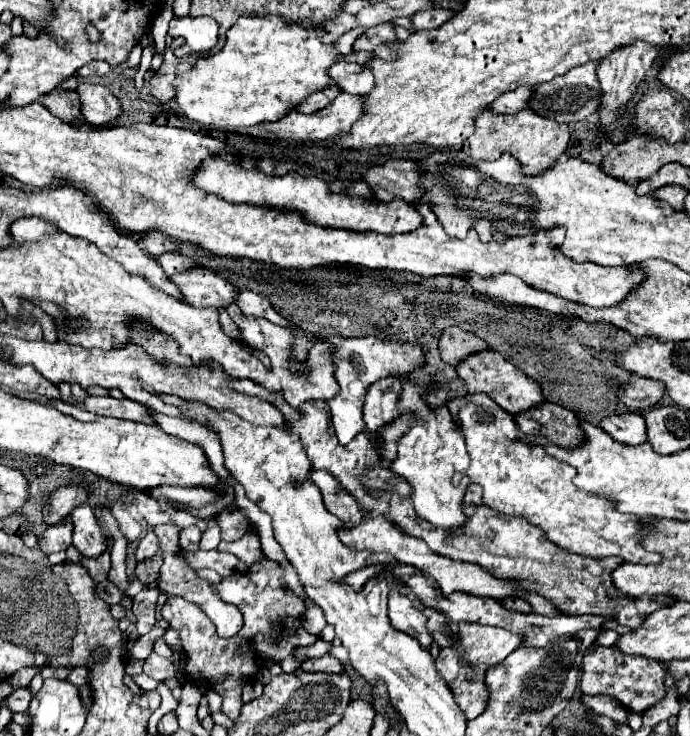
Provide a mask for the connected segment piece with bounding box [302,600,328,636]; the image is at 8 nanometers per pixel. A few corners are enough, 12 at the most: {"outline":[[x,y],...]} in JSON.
{"outline":[[306,600],[302,626],[310,634],[320,636],[326,618],[318,606]]}

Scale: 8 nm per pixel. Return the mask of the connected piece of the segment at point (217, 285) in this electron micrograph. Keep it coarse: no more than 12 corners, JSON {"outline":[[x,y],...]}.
{"outline":[[204,266],[170,276],[192,306],[228,306],[234,286]]}

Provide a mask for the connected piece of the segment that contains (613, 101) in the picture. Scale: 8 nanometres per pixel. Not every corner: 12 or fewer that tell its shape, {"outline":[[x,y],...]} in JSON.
{"outline":[[638,40],[600,60],[600,128],[616,122],[658,46]]}

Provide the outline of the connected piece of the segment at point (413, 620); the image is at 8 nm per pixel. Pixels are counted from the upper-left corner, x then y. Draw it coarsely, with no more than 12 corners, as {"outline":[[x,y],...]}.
{"outline":[[398,590],[388,596],[388,618],[394,628],[430,648],[426,616]]}

